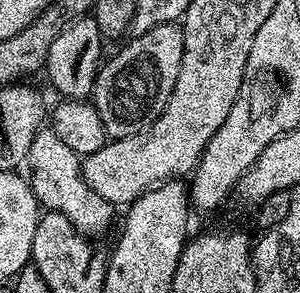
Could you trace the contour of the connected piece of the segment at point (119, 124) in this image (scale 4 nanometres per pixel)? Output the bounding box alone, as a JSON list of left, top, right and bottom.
[91,24,183,139]

